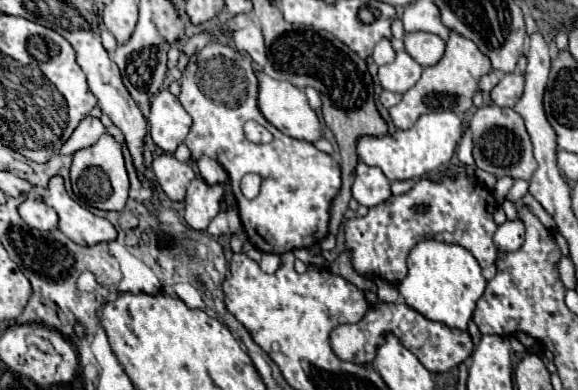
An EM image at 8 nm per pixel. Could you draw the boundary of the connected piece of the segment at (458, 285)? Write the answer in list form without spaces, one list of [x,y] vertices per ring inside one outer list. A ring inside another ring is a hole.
[[[422,240],[412,248],[408,256],[408,276],[398,288],[406,304],[424,318],[442,322],[448,328],[466,330],[478,298],[484,294],[486,278],[482,276],[478,260],[466,248],[438,240]]]

